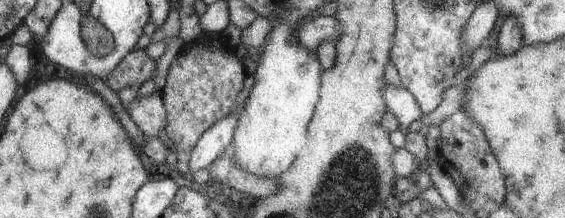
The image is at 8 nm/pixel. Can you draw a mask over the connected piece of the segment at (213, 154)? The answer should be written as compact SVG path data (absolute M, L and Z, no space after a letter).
M243 107L235 113L231 113L227 119L219 121L215 127L211 127L203 139L199 141L199 145L195 147L195 151L191 153L191 173L199 171L199 169L209 169L217 157L229 149L233 145L233 139L235 139L235 131L237 131L237 125L239 125L239 119L243 115Z

